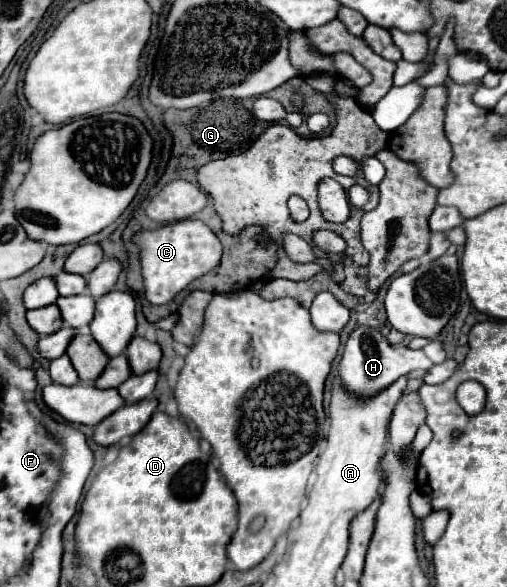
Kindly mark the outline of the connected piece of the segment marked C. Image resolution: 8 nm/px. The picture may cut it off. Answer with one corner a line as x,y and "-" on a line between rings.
196,219
178,221
172,225
168,223
152,231
140,231
132,237
132,241
140,247
144,295
152,305
168,303
186,285
190,285
194,279
216,267
222,255
222,245
218,237
202,221

